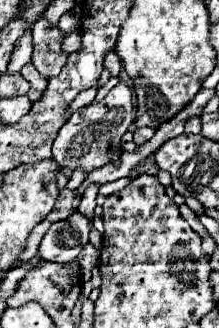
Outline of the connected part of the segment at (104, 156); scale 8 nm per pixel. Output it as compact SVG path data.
M117 83L109 93L115 93L115 107L109 107L105 103L91 103L77 113L71 115L71 119L61 127L55 143L53 143L53 159L61 167L83 167L87 173L93 169L103 167L105 163L117 161L121 155L121 137L131 127L135 115L133 115L133 95L131 89L125 83Z

